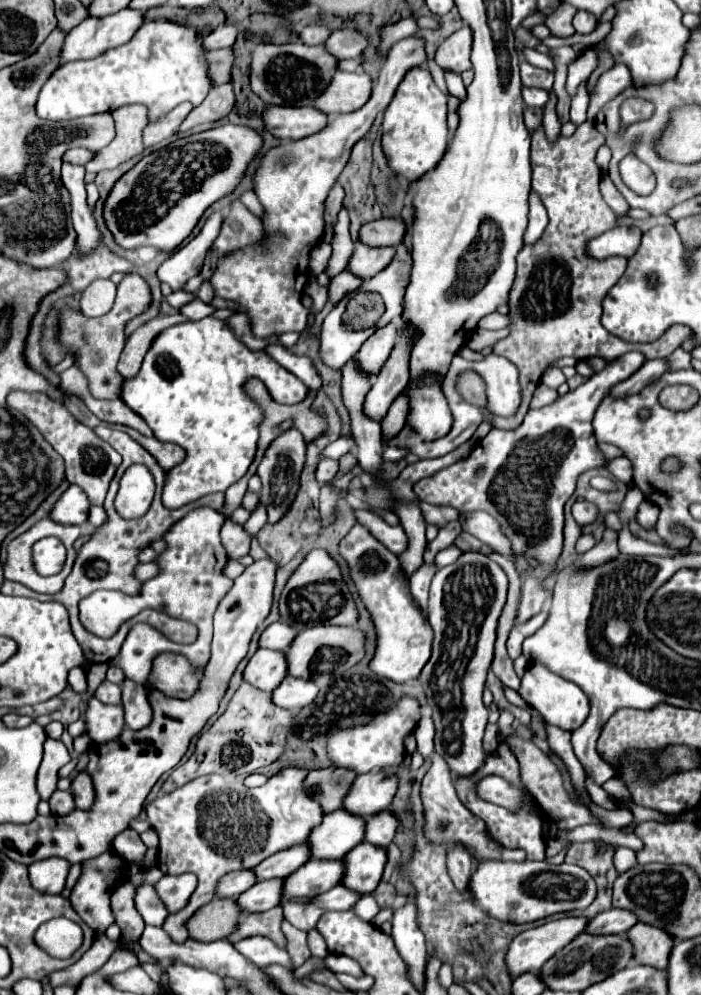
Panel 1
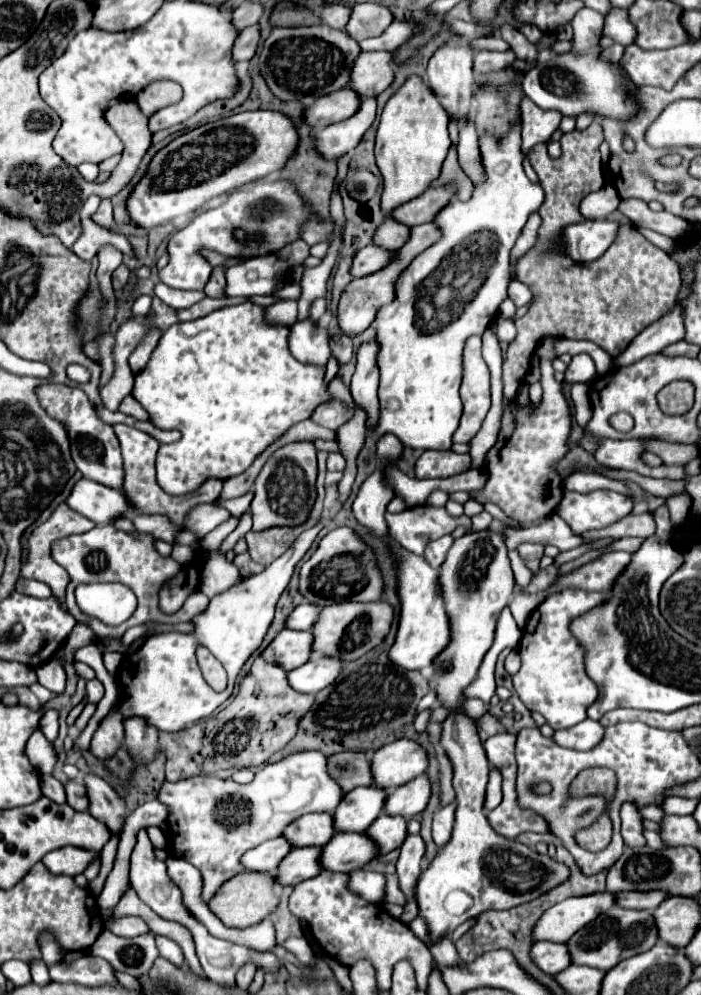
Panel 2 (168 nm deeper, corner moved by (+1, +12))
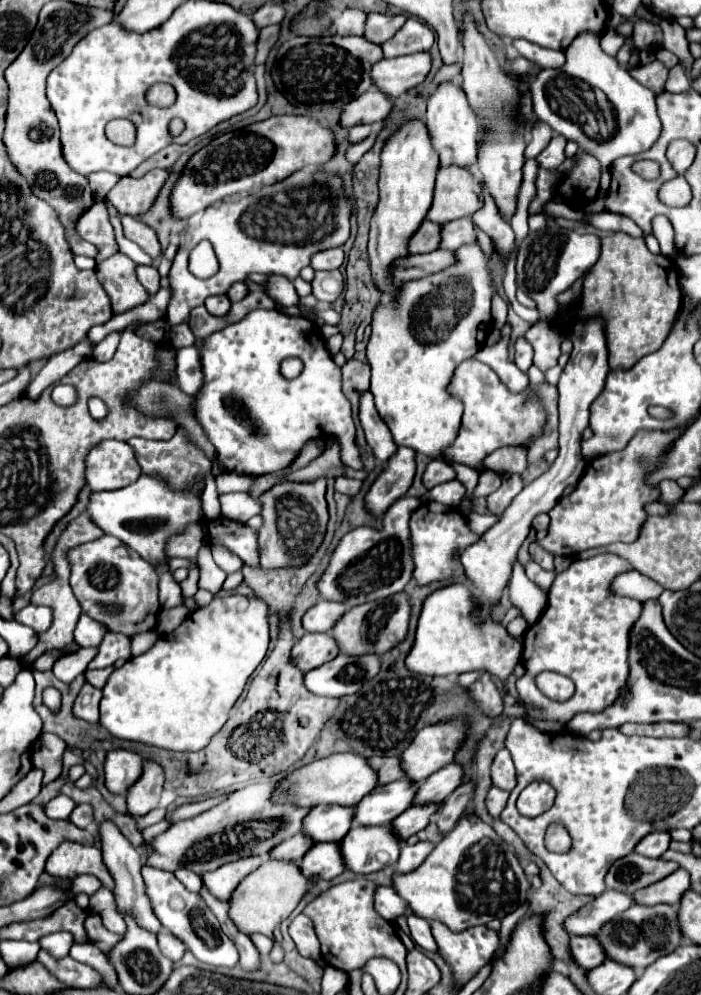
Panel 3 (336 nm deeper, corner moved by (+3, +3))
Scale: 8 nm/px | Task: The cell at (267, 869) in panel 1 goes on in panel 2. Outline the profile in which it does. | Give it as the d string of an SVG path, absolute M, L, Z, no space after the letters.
M330 813L302 815L298 821L290 823L282 833L282 837L290 843L292 849L324 847L332 835L334 835L334 827Z

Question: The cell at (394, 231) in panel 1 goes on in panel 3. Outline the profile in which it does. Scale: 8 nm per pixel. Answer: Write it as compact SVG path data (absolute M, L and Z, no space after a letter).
M440 168L436 176L434 202L428 218L446 224L456 218L472 216L484 204L484 182L464 168Z

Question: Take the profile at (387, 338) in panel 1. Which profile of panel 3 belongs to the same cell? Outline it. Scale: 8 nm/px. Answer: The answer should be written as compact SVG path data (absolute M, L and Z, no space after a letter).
M370 392L362 394L362 400L360 400L360 422L362 422L364 434L366 434L368 446L374 450L376 460L386 464L390 460L390 456L398 450L398 446L394 444L386 422L380 418Z

